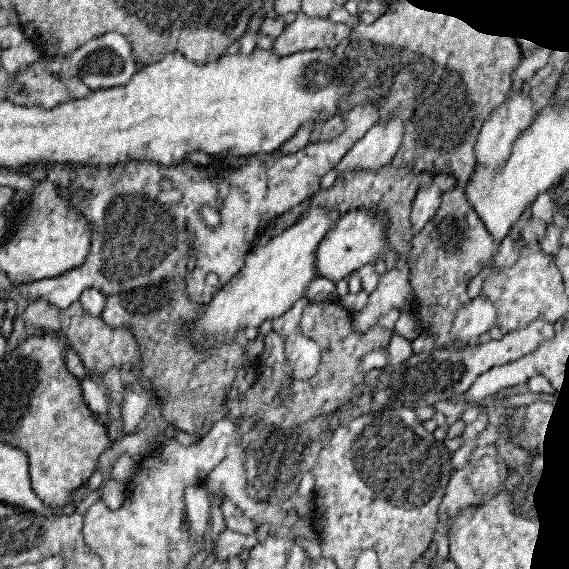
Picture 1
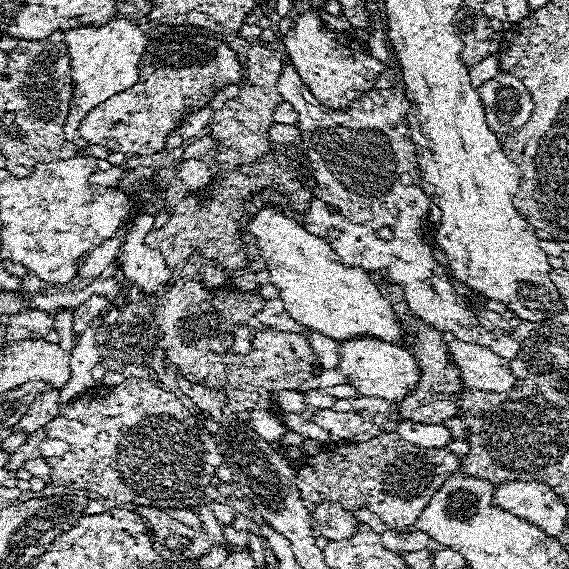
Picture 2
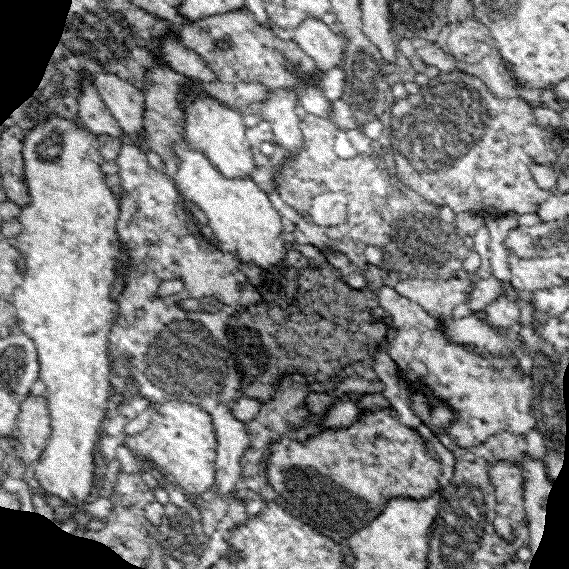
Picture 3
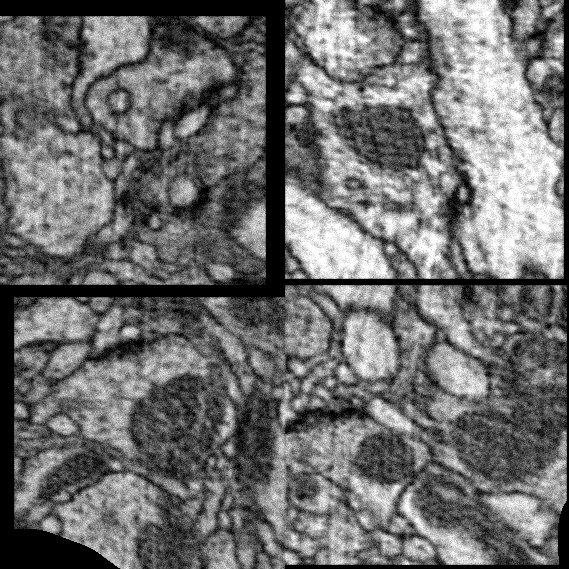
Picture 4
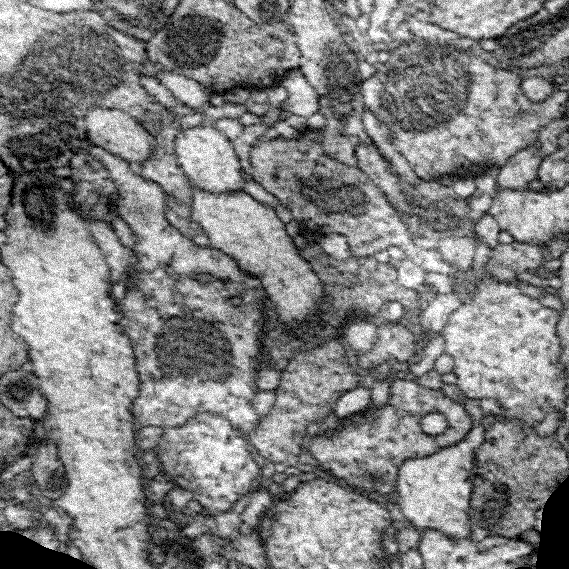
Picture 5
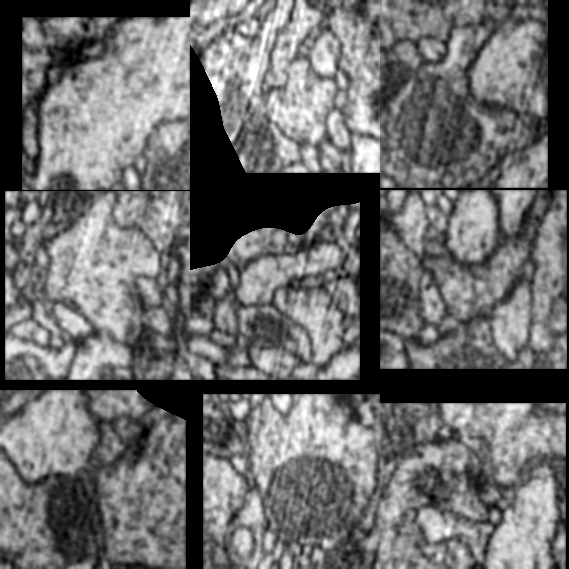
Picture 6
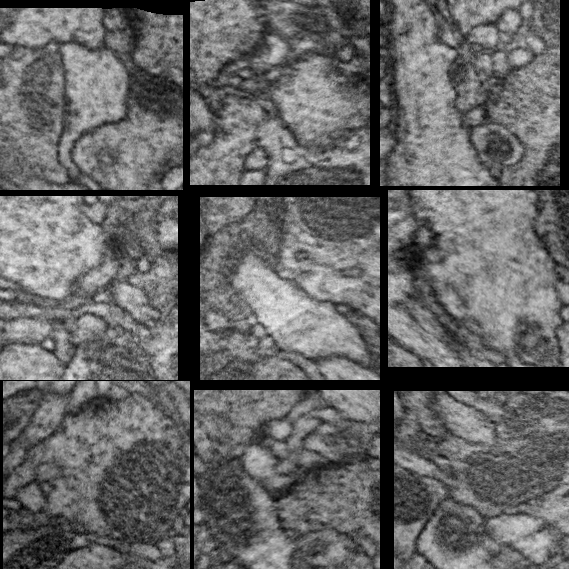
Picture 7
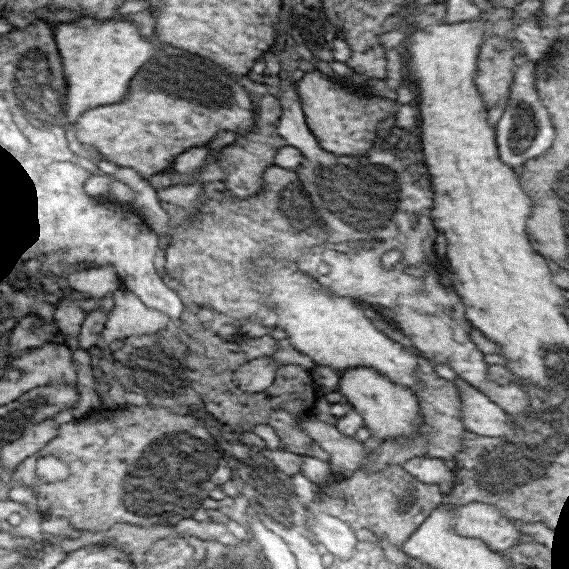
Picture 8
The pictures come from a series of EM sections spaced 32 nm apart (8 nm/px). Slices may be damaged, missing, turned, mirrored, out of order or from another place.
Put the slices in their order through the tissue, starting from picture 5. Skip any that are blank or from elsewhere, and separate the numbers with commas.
5, 4, 7, 2, 6, 1, 8, 3

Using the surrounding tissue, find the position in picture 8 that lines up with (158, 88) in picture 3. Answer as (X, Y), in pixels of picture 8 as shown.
(453, 438)

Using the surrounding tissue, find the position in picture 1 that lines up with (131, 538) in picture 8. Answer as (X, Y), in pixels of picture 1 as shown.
(455, 503)

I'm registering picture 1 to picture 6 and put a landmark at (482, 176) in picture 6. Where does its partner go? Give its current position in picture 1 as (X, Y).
(134, 165)

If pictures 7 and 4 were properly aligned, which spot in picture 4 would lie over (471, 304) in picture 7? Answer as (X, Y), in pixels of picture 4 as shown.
(488, 258)

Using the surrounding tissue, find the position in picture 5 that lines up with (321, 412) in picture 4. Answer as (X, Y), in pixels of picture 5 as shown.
(255, 87)

